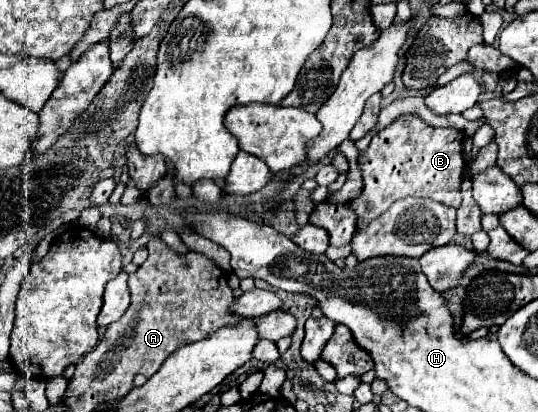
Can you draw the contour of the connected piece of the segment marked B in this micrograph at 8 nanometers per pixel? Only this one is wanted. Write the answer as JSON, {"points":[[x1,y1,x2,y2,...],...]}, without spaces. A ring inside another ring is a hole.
{"points":[[417,115,397,117,381,129,365,151,359,151,357,165,363,175,363,193,353,199,349,209,357,213,357,229,381,217,395,201,405,197,429,197,437,203,455,207,461,205,461,181,465,179,463,157,465,133,457,129,435,129],[367,203,371,209,367,209]]}

